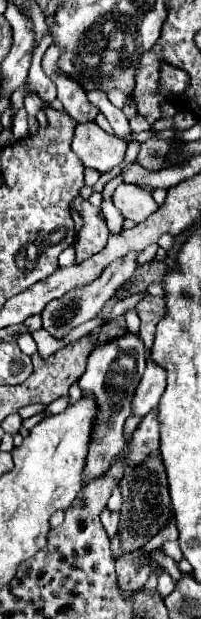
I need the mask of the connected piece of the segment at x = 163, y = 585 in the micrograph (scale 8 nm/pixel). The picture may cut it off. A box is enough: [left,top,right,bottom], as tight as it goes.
[158,573,174,599]

